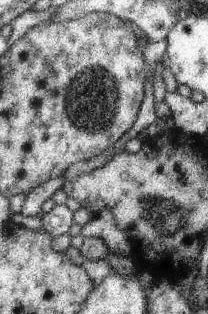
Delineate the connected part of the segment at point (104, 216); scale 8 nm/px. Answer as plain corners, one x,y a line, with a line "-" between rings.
102,208
92,220
82,227
80,235
84,238
102,238
112,253
115,253
122,240
128,240
126,232
118,228
113,212
109,208

